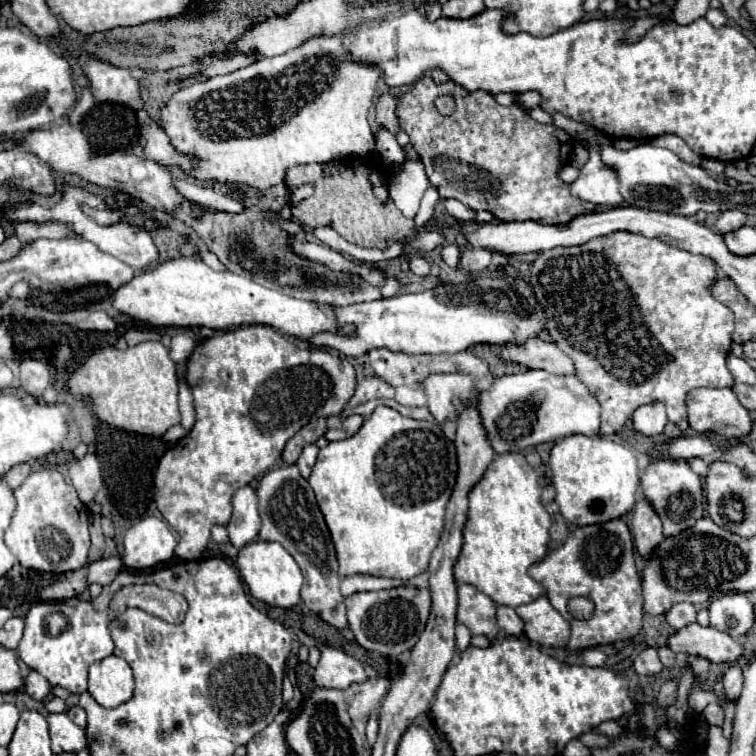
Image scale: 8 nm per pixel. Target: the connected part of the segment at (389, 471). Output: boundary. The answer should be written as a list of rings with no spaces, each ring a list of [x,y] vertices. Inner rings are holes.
[[[377,406],[375,412],[369,418],[365,418],[365,422],[359,428],[359,432],[353,434],[351,438],[331,442],[327,448],[321,448],[319,450],[319,456],[317,456],[317,464],[313,466],[313,472],[311,472],[311,478],[309,478],[309,486],[313,488],[313,492],[317,496],[317,504],[319,504],[321,512],[325,516],[325,522],[329,526],[331,540],[335,544],[337,558],[339,558],[339,576],[345,578],[345,576],[351,576],[351,574],[371,574],[371,576],[385,576],[385,578],[403,578],[403,580],[409,580],[409,578],[425,572],[427,566],[429,566],[431,552],[439,544],[439,536],[443,532],[445,506],[447,506],[449,496],[453,492],[455,476],[457,476],[455,446],[443,434],[441,426],[439,424],[433,424],[433,422],[427,422],[427,420],[413,420],[413,418],[401,416],[397,410],[387,408],[387,406]]]

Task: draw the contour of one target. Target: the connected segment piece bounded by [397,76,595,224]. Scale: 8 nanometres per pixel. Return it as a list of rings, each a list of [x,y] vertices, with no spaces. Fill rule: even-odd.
[[[423,76],[399,98],[397,116],[425,164],[429,182],[437,186],[441,198],[455,198],[473,210],[487,210],[499,222],[533,220],[567,224],[575,216],[595,212],[595,204],[575,198],[569,190],[571,184],[559,178],[565,158],[569,162],[573,152],[573,138],[565,136],[563,130],[559,134],[559,128],[553,124],[535,122],[517,104],[501,106],[485,90],[469,92],[453,80],[437,84],[431,76]],[[441,94],[455,98],[455,110],[447,118],[433,104]]]

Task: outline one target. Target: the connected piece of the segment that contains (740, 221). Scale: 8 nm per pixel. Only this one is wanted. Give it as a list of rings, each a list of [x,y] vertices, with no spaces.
[[[725,210],[721,212],[721,216],[717,218],[717,232],[719,234],[727,234],[733,230],[739,230],[747,220],[747,214],[743,214],[741,210]]]

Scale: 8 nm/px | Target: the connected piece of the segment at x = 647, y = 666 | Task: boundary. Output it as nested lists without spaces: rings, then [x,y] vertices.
[[[645,648],[645,650],[633,660],[633,668],[637,670],[637,674],[645,674],[645,676],[659,674],[659,672],[663,670],[655,648]]]

